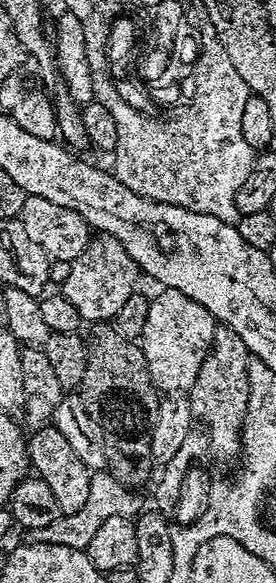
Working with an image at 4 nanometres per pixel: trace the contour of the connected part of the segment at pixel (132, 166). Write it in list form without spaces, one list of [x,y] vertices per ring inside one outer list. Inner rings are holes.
[[[220,43],[199,48],[195,60],[198,73],[192,111],[180,115],[176,123],[164,127],[147,112],[128,107],[107,109],[118,129],[112,171],[116,179],[140,196],[235,224],[241,216],[236,208],[236,194],[242,189],[254,158],[253,150],[242,137],[241,126],[242,109],[250,92]]]

